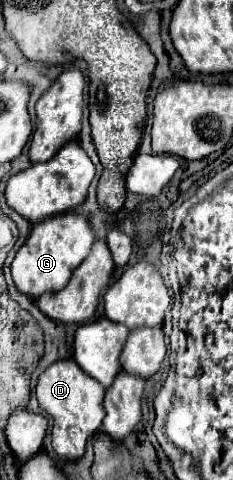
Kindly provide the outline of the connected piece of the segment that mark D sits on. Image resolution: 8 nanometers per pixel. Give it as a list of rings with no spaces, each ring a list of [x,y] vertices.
[[[61,359],[55,361],[51,367],[47,367],[39,381],[37,381],[37,399],[39,405],[53,417],[53,449],[59,457],[63,459],[81,459],[85,453],[85,443],[87,439],[101,427],[103,423],[103,393],[105,387],[99,385],[93,377],[89,377],[87,373],[83,373],[83,369],[79,369],[79,365],[73,359]]]

